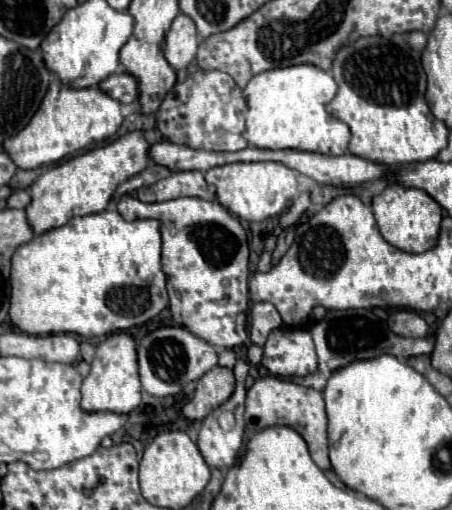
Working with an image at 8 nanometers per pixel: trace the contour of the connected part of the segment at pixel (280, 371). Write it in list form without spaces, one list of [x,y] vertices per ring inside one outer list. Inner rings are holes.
[[[274,329],[264,345],[262,365],[272,375],[310,375],[318,367],[310,331]]]

